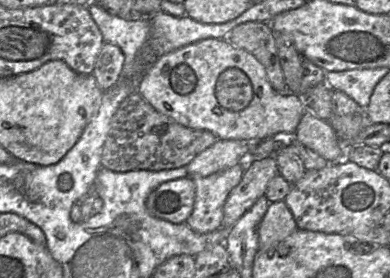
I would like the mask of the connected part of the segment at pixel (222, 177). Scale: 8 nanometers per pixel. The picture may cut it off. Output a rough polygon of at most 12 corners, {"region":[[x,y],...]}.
{"region":[[246,164],[192,177],[196,193],[185,221],[197,233],[222,226],[225,201]]}

